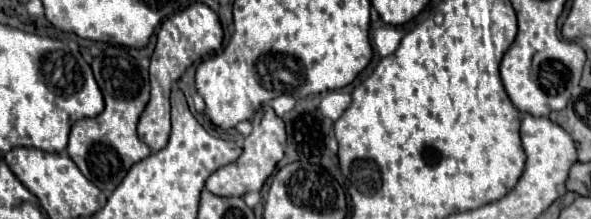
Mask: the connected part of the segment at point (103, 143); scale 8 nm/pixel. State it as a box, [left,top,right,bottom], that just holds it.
[67,45,151,195]

